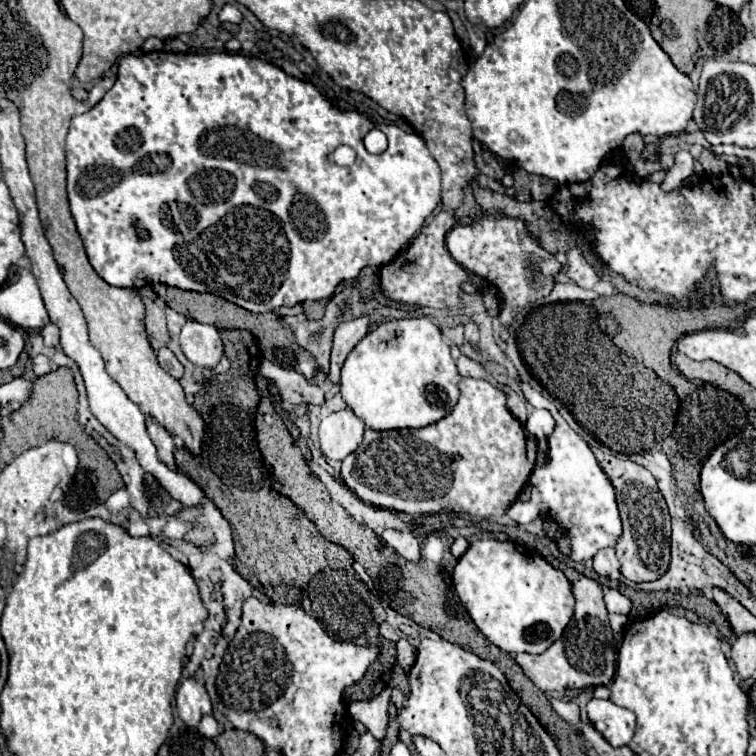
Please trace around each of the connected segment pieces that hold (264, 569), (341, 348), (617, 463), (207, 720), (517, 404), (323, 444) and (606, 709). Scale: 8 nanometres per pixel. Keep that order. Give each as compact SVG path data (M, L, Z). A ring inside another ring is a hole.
M220 330L220 336L232 368L226 374L214 376L210 384L196 394L194 408L206 420L202 454L192 456L188 450L176 450L176 466L188 478L198 480L208 500L212 500L230 522L236 570L252 586L260 584L266 596L276 604L296 604L310 598L310 612L320 618L326 616L326 628L332 636L352 640L354 644L380 644L384 648L380 660L368 670L368 676L346 688L346 702L372 700L388 686L396 664L396 644L378 632L378 626L386 620L386 612L356 576L352 554L340 544L326 540L306 514L286 496L280 496L272 488L270 478L264 478L264 462L254 430L260 402L260 392L254 382L260 366L260 350L256 348L260 346L248 330Z
M358 316L350 320L342 320L334 330L334 344L332 344L332 364L330 364L330 380L334 384L340 382L340 368L348 356L348 352L368 334L370 330L370 316Z
M606 446L592 448L592 452L616 490L616 504L624 526L624 532L616 542L616 556L620 558L622 574L632 582L650 582L660 578L670 560L670 514L654 476L624 454L612 452Z
M204 716L204 720L200 720L198 732L200 732L204 738L208 738L208 740L216 740L216 738L222 734L218 722L216 722L212 716Z
M500 386L500 388L504 390L504 394L506 394L506 398L508 398L508 410L510 410L518 420L526 422L526 406L524 406L524 400L522 400L516 392L512 392L508 386Z
M350 410L330 414L320 422L320 450L330 460L344 460L362 444L364 422Z
M592 698L586 706L590 724L612 744L612 746L626 746L634 736L636 716L616 706L610 700L596 700Z

